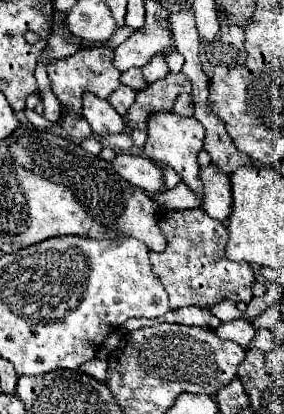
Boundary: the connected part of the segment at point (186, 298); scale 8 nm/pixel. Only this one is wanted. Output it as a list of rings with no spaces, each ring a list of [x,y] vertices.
[[[200,207],[174,213],[160,211],[158,225],[168,241],[168,247],[162,253],[150,253],[150,259],[156,275],[168,291],[170,309],[180,309],[186,305],[208,307],[224,299],[232,299],[234,303],[250,303],[254,271],[250,263],[236,263],[224,255],[228,243],[226,225],[208,217]]]

